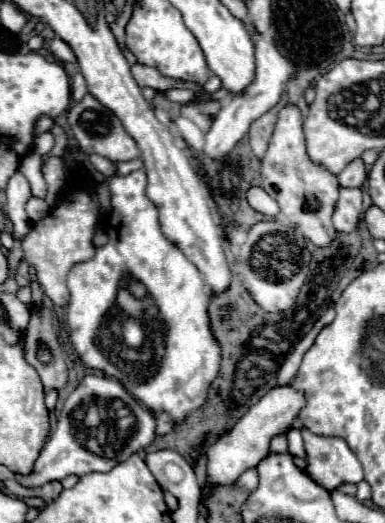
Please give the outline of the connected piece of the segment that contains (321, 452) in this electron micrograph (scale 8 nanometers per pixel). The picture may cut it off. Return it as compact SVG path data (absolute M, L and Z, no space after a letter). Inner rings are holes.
M306 427L300 429L306 445L306 473L324 489L332 491L342 483L360 483L364 479L362 465L344 443L344 439L338 437L320 437L308 431Z

